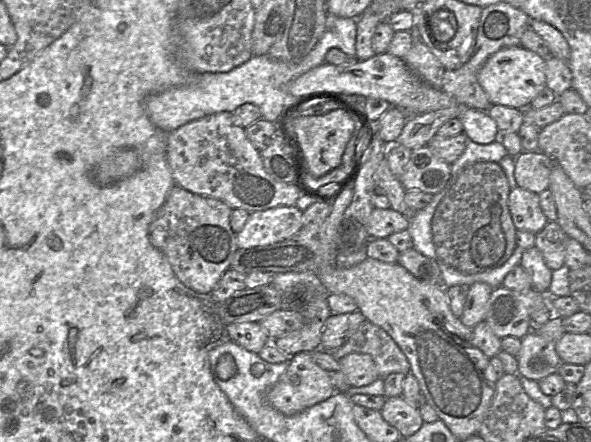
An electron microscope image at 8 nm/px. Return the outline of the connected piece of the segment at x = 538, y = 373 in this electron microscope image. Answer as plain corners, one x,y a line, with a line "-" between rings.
528,332
521,338
517,356
519,376
540,381
553,374
564,364
555,349
555,341
545,339
536,332

